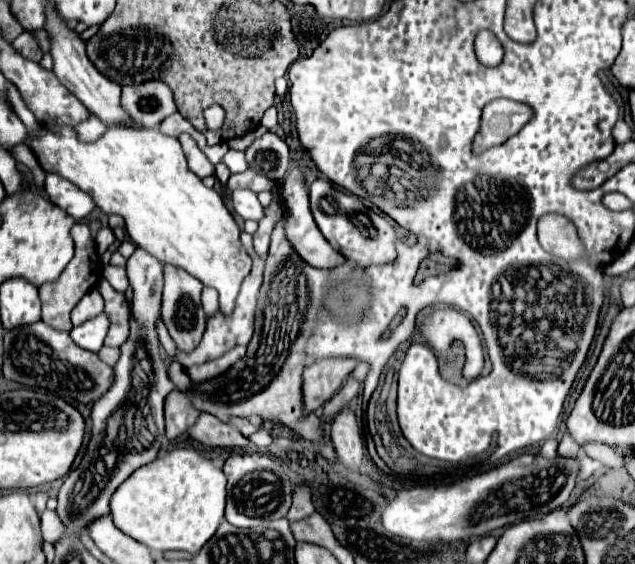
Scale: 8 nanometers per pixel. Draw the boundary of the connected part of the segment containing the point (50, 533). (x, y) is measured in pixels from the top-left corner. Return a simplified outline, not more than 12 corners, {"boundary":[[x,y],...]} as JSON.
{"boundary":[[55,511],[41,513],[41,533],[47,543],[63,537],[63,521]]}

